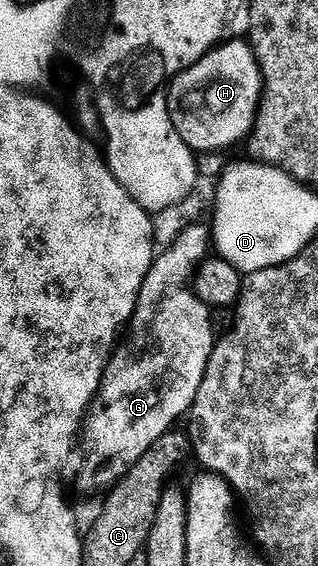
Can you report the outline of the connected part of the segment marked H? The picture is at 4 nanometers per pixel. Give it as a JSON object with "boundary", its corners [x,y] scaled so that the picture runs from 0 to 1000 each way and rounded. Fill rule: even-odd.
{"boundary":[[[717,71],[654,92],[619,113],[566,127],[538,177],[557,233],[569,247],[629,274],[676,267],[714,269],[723,258],[780,249],[783,239],[802,226],[802,207],[814,203],[814,177],[824,170],[827,129],[814,125],[814,110],[802,104],[802,90],[792,88],[786,72]]]}

